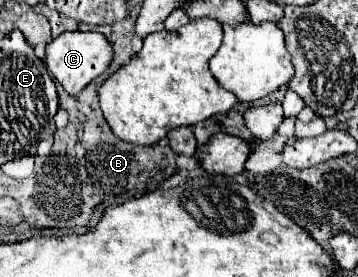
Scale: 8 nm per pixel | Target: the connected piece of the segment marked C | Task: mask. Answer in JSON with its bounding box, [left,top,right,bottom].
[46,31,114,93]

